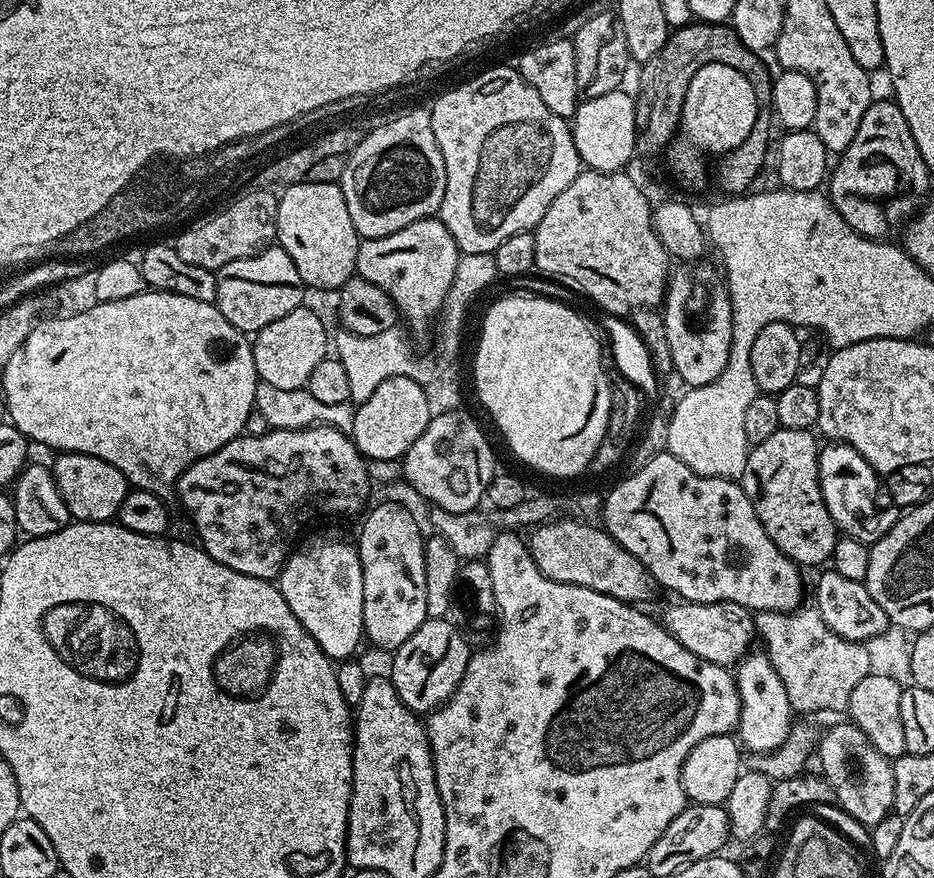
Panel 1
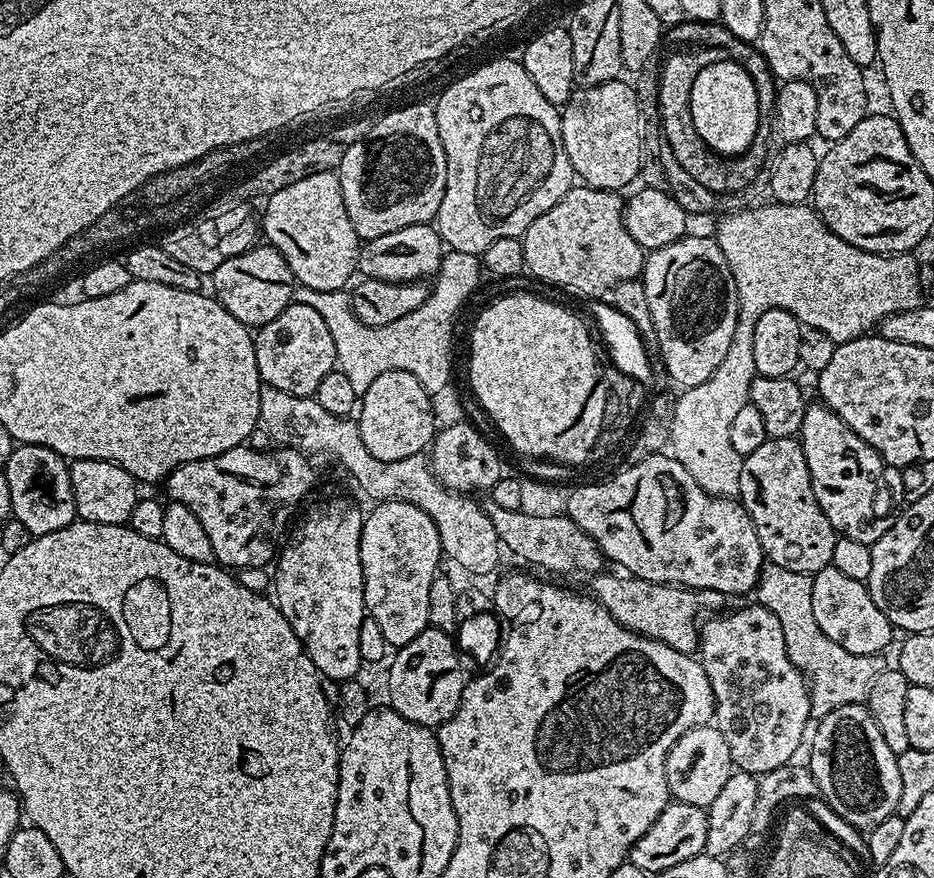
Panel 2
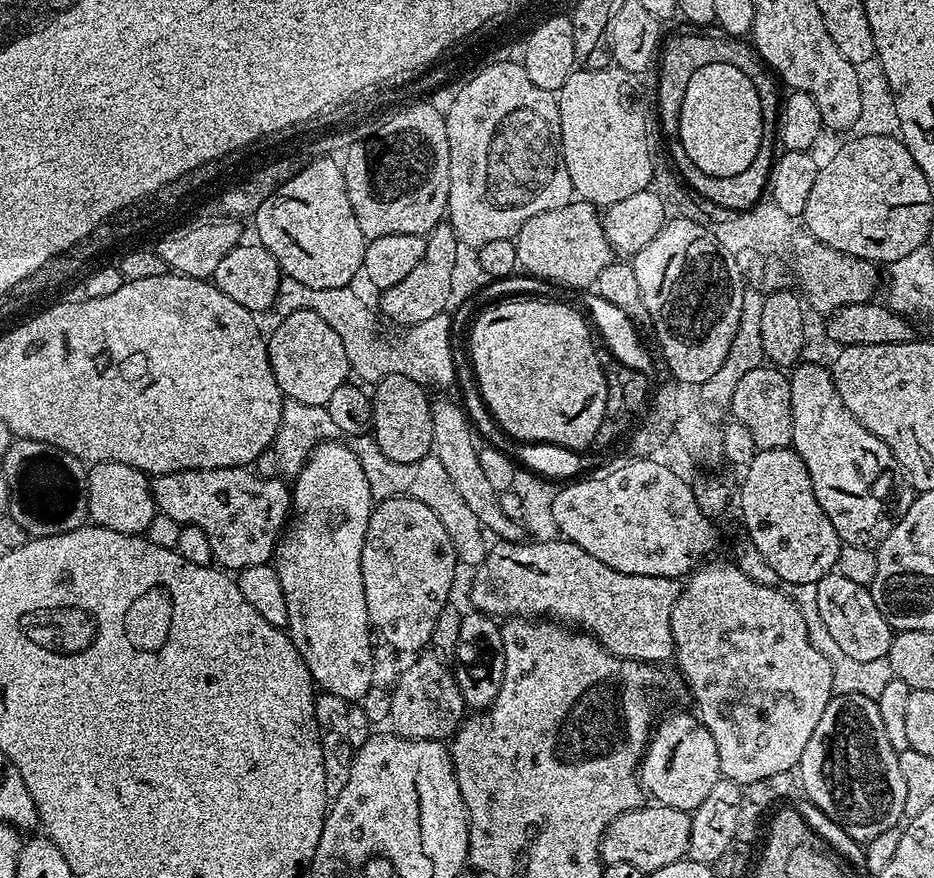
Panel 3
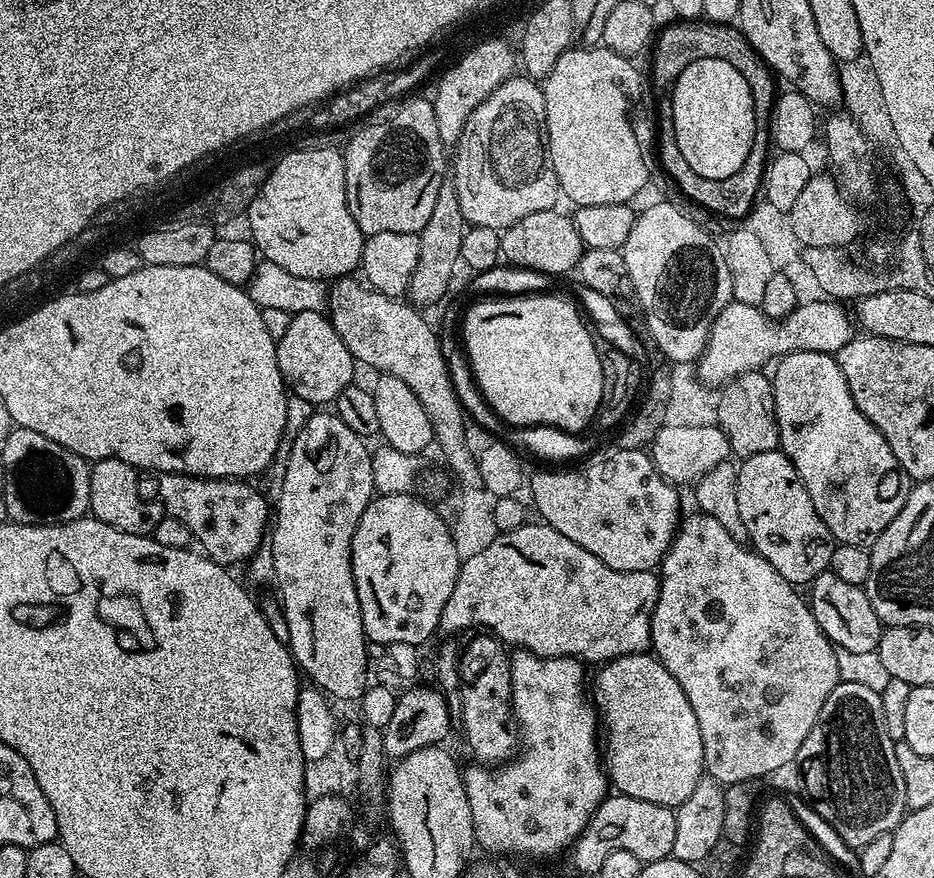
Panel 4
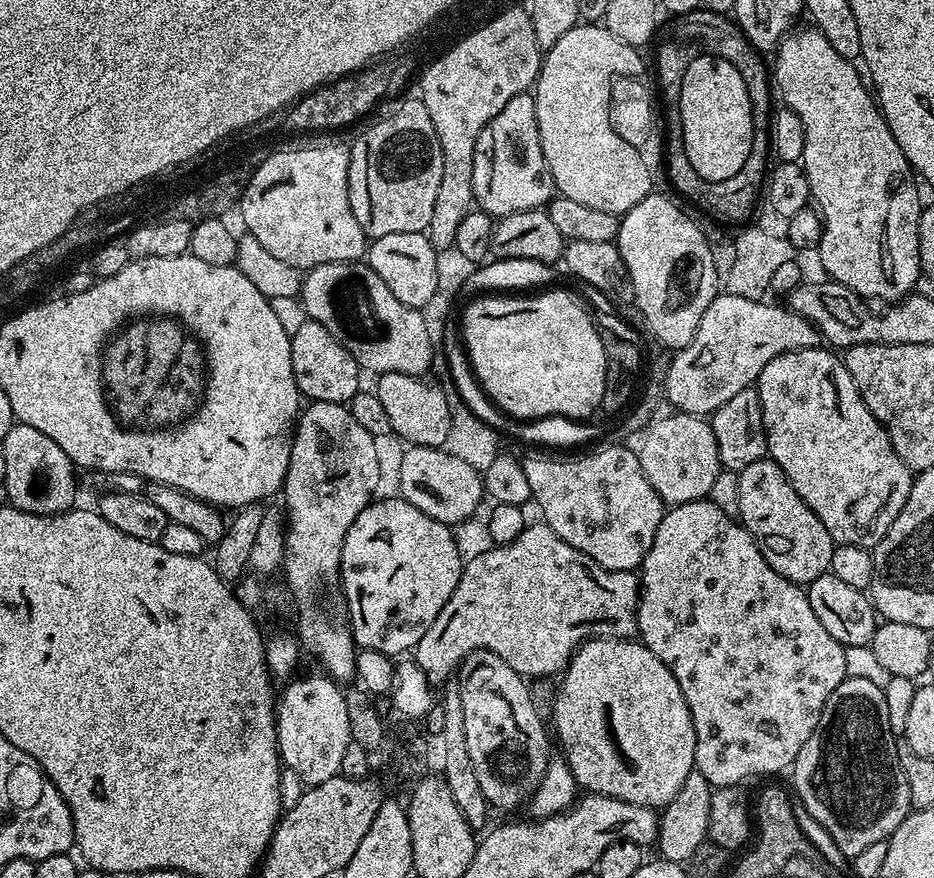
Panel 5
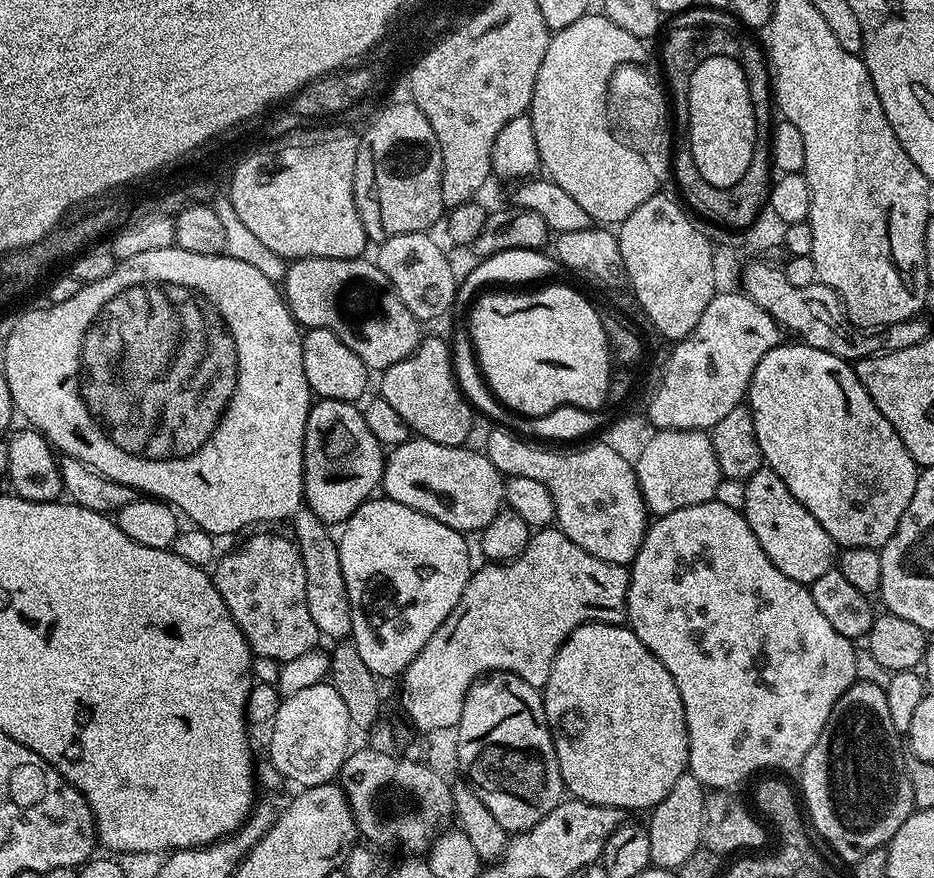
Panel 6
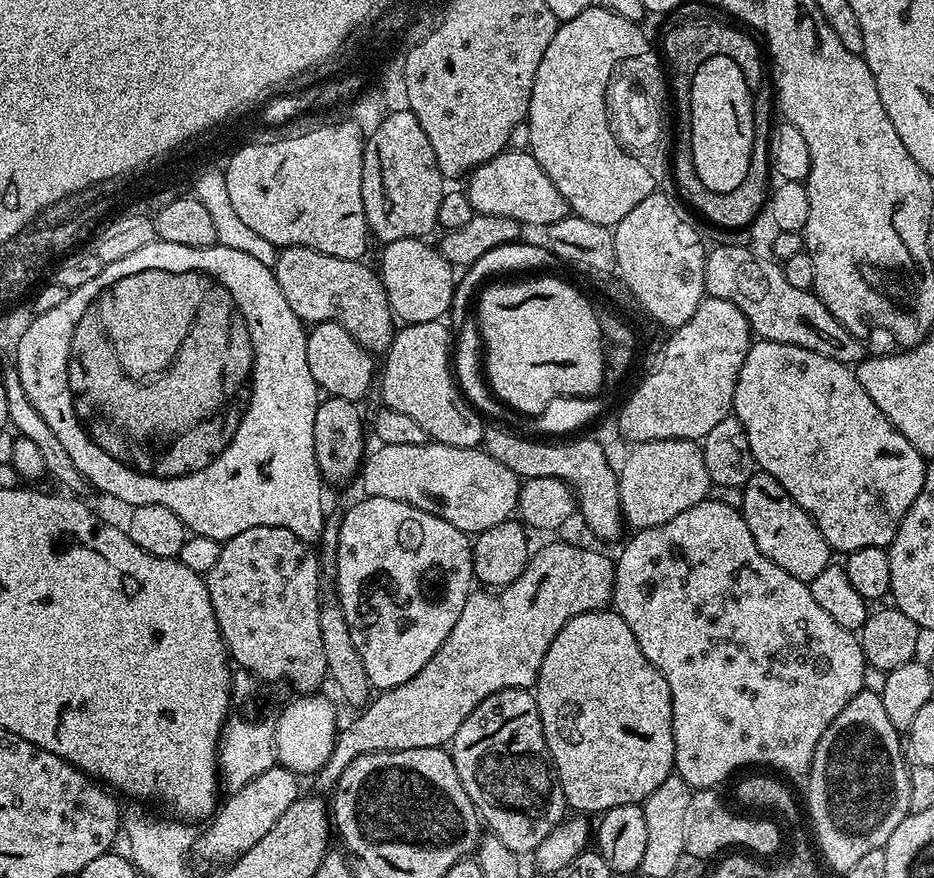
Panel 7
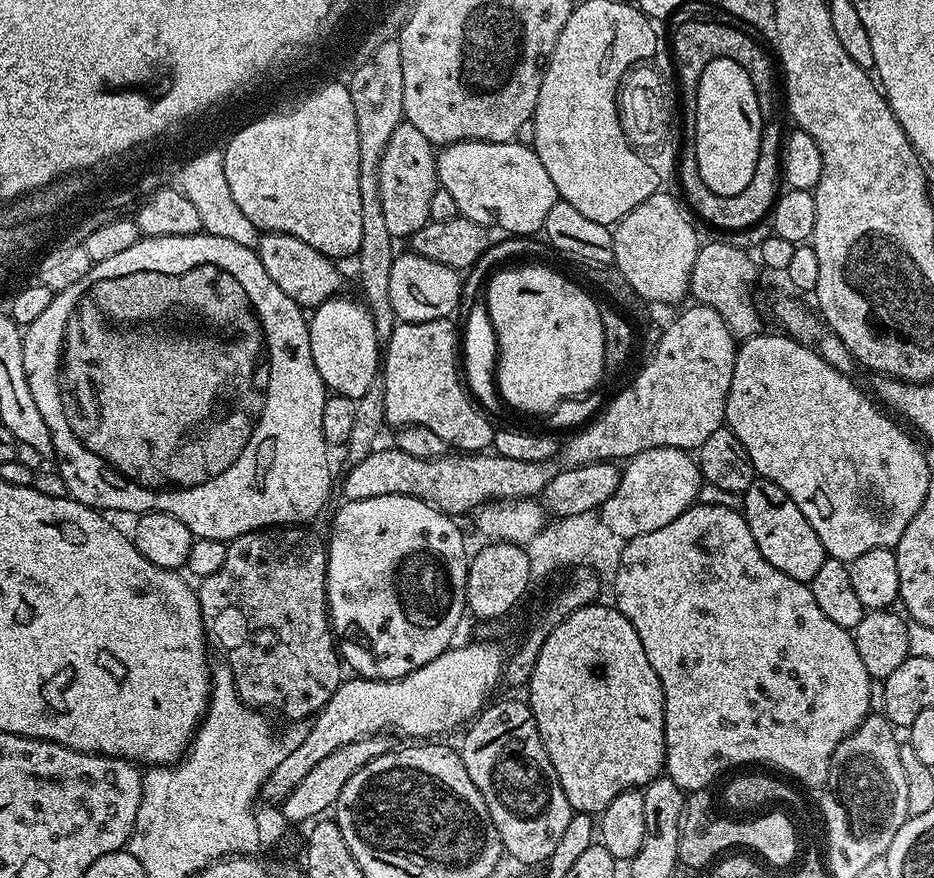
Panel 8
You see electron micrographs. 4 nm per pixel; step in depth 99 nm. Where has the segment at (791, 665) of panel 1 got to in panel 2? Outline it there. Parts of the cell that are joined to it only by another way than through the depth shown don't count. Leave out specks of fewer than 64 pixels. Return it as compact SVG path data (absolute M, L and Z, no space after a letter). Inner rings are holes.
M767 563L754 590L755 596L755 601L761 607L770 610L778 618L782 625L787 656L810 681L813 719L819 720L840 706L863 703L867 699L874 678L888 664L883 655L850 653L819 629L814 617L813 582L809 573L790 571L777 564Z

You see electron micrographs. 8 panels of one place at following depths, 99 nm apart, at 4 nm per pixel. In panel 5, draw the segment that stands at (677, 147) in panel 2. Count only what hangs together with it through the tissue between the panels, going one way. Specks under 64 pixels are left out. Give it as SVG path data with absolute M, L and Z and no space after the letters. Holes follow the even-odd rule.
M697 10L683 13L680 24L679 35L689 41L700 40L701 49L712 54L732 54L738 74L742 74L742 82L746 82L746 90L750 94L754 105L754 115L752 118L752 140L760 140L760 132L770 132L770 113L773 111L772 96L774 100L774 88L770 83L770 68L760 61L761 53L749 40L744 37L744 31L735 19L726 18L723 12L709 12L707 10ZM684 35L684 36L683 36ZM692 39L692 40L691 40ZM769 84L769 85L768 85Z

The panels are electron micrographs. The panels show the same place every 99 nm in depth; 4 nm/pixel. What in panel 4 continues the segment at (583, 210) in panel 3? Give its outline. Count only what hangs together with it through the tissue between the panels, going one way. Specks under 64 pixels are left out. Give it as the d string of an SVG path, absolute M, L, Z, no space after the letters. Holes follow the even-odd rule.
M560 210L526 214L526 218L500 232L500 255L505 261L517 268L544 272L551 278L557 278L563 272L571 273L585 251L575 219L571 215L563 216Z

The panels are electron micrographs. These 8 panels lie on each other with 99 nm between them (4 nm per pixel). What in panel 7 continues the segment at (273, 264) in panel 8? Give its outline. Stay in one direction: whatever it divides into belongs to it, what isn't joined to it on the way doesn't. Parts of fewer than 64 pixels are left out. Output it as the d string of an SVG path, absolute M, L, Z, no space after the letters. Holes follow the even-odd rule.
M294 246L279 249L274 271L290 310L294 310L305 325L325 324L329 320L345 328L368 352L384 354L396 337L398 324L388 305L384 283L366 265L358 260L334 258L318 250Z

